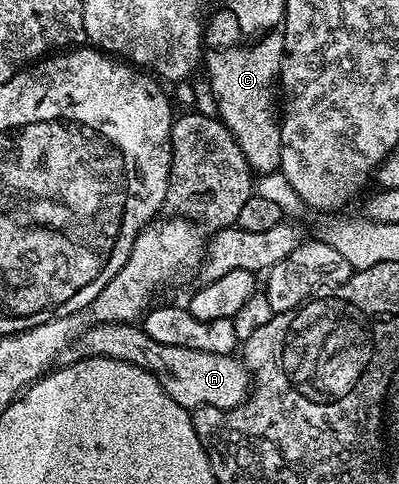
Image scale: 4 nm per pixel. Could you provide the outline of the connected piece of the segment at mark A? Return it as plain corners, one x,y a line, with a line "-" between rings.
105,322
82,333
61,356
63,363
82,358
124,360
144,368
184,409
193,412
198,406
231,410
245,402
251,389
250,372
241,357
216,352
196,352
196,348
176,348
176,344
160,344
152,340
141,325
134,322

